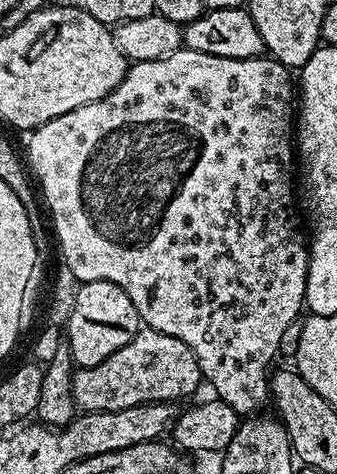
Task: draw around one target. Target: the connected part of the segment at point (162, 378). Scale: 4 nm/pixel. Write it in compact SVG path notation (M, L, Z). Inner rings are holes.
M142 327L123 350L115 350L111 358L103 358L99 366L74 371L73 398L81 412L114 412L147 402L181 402L202 384L199 362L186 344L179 342L179 338L171 338L171 334Z

